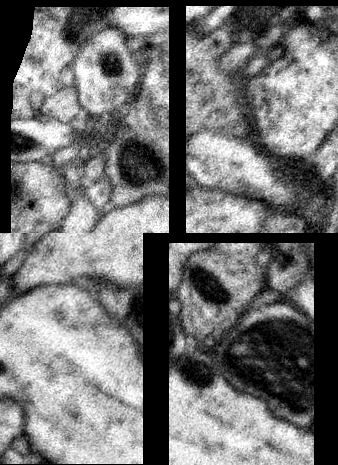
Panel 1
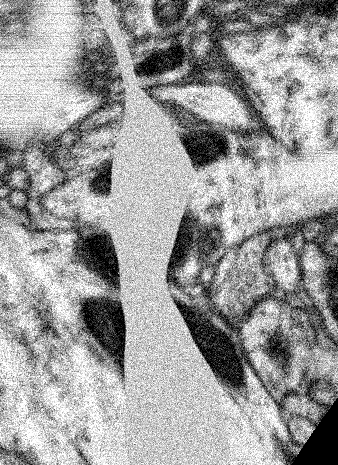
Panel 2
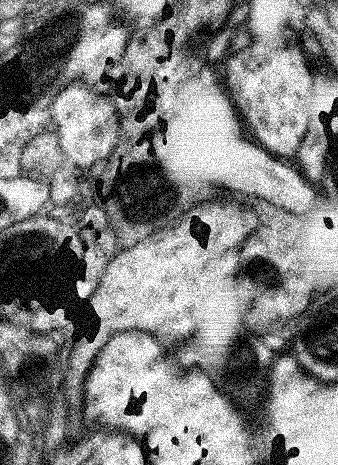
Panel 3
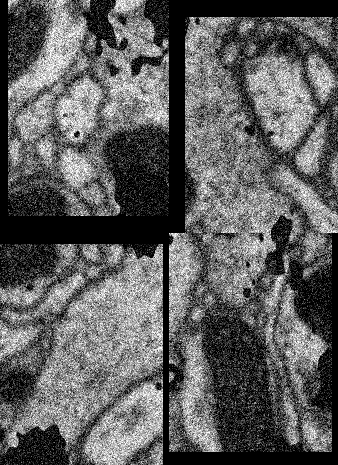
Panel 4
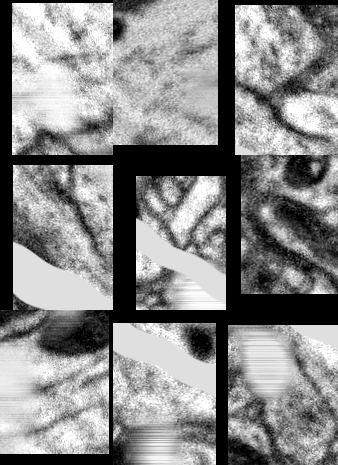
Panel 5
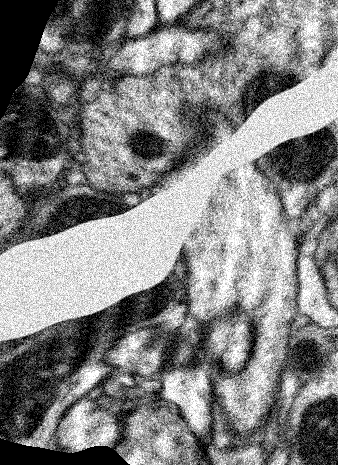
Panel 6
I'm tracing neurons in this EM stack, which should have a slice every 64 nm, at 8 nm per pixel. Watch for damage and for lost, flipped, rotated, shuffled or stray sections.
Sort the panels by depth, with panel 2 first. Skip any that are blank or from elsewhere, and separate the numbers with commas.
2, 5, 1, 3, 6, 4

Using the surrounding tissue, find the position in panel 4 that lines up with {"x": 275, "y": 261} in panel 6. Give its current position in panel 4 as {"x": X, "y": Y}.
{"x": 101, "y": 293}

